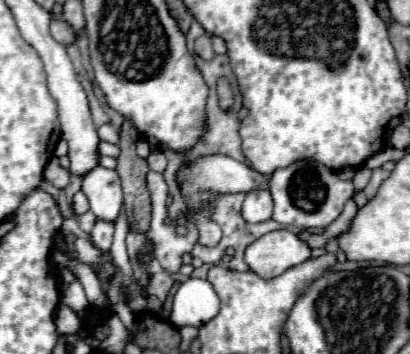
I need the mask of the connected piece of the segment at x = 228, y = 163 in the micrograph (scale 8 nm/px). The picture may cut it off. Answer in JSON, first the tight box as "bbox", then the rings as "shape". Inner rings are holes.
{"bbox":[179,156,269,204],"shape":[[[205,156],[197,162],[189,164],[185,170],[179,172],[179,180],[183,182],[183,196],[189,204],[197,204],[209,196],[215,196],[219,192],[253,192],[253,190],[267,190],[269,188],[269,174],[261,174],[253,170],[251,166],[237,162],[229,156]]]}

